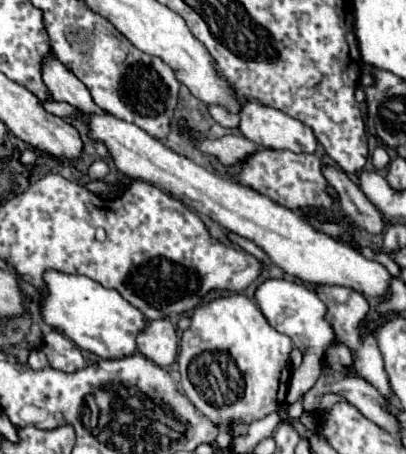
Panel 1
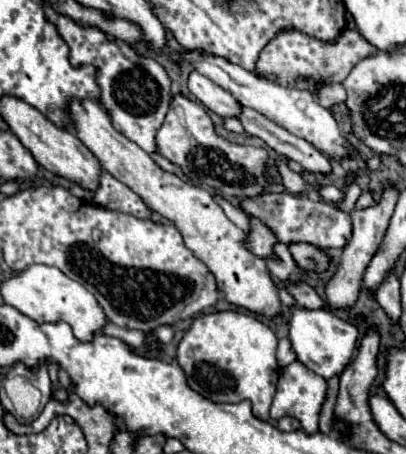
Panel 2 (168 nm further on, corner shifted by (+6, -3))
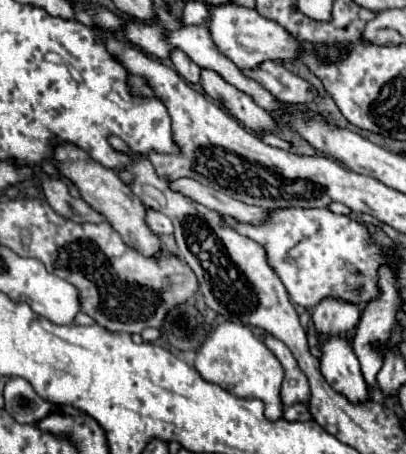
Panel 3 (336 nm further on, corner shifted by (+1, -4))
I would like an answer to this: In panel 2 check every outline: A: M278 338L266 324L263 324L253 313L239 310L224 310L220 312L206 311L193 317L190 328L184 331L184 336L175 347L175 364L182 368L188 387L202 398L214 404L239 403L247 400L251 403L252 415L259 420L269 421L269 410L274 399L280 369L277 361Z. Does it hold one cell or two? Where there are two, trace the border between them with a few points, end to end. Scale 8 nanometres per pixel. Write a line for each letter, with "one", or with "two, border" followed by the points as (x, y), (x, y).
A: one

